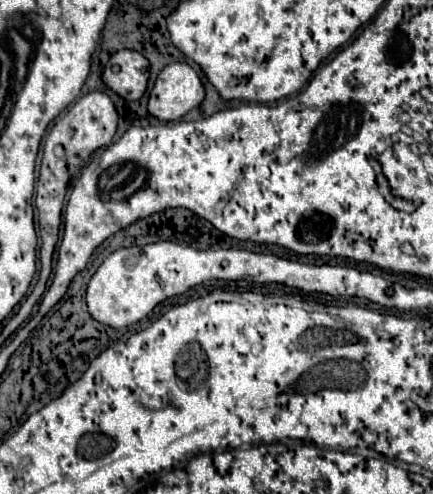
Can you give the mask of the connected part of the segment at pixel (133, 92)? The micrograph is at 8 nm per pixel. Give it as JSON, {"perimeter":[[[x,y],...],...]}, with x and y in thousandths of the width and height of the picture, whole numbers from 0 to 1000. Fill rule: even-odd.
{"perimeter":[[[275,101],[242,134],[238,166],[289,202],[321,202],[344,166],[344,121],[312,101]]]}

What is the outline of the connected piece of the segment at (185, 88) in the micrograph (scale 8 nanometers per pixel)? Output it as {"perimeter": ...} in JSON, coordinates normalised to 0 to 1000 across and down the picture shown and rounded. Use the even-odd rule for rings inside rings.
{"perimeter":[[[423,126],[381,134],[344,190],[344,227],[381,247],[423,239],[441,219],[460,215],[473,198],[473,178],[460,150]]]}

